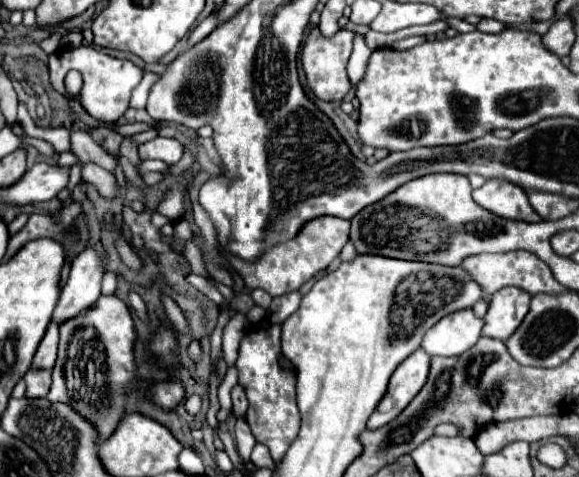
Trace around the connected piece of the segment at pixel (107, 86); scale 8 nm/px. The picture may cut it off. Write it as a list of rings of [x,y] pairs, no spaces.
[[[79,45],[79,47],[59,47],[55,53],[49,55],[49,71],[51,71],[51,85],[55,87],[55,91],[65,95],[65,87],[63,87],[63,79],[65,75],[75,69],[83,75],[83,89],[79,93],[79,99],[83,103],[83,107],[101,121],[107,123],[115,123],[127,109],[129,109],[129,99],[133,89],[141,83],[143,71],[127,61],[127,59],[115,59],[111,55],[105,55],[97,49],[93,49],[91,45]]]

